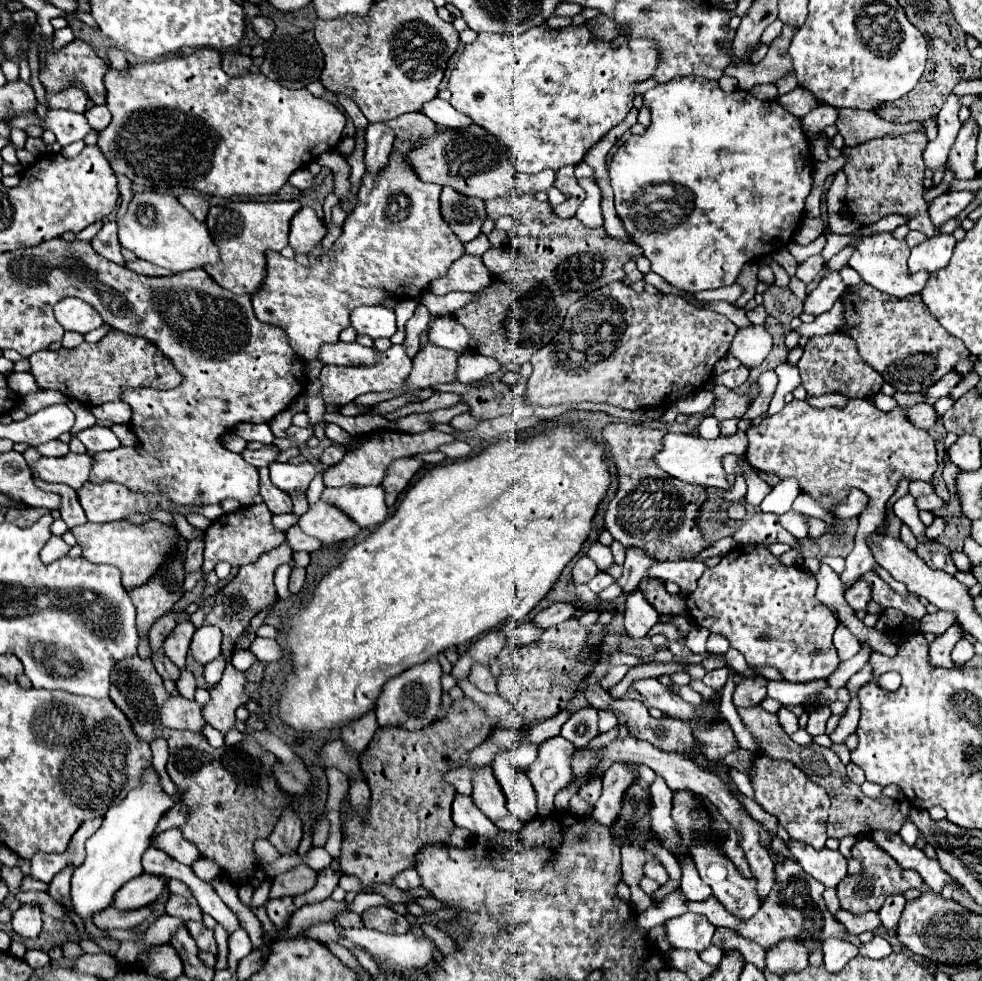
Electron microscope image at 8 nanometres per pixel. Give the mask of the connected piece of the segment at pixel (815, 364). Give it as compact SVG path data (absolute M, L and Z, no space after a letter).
M839 332L827 336L813 336L805 346L803 358L799 360L797 368L803 380L803 388L809 396L843 394L849 398L871 398L883 386L883 378L879 376L879 372L861 362L855 340Z

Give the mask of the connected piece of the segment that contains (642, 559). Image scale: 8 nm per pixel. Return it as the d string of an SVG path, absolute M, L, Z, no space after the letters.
M629 548L627 556L625 556L625 564L623 564L623 576L617 580L617 584L623 588L623 594L631 594L639 582L647 576L647 568L657 562L653 558L649 558L647 554L643 554L637 548Z

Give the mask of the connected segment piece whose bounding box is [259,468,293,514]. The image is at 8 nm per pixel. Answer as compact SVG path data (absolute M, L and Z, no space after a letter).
M269 468L259 470L259 486L261 486L261 482L263 482L263 500L273 514L283 514L283 512L293 510L291 498L283 490L273 486L273 482L269 480Z

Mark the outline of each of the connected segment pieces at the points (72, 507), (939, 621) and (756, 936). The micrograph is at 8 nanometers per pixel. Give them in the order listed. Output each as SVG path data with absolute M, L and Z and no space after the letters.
M33 476L35 480L35 486L45 490L45 492L55 492L61 496L61 506L59 506L59 512L61 512L61 518L65 520L65 524L69 528L75 528L75 526L81 526L87 522L87 516L77 500L77 492L73 492L71 486L67 484L49 484L49 482L43 482L39 480L39 476Z
M941 612L926 614L920 620L920 630L923 634L934 633L942 635L948 628L956 623L956 614L953 612Z
M789 858L783 864L775 864L775 872L777 872L777 880L775 880L773 890L769 892L767 900L761 904L759 912L747 922L741 922L739 918L731 916L715 896L711 896L705 902L689 902L689 910L707 916L713 926L731 928L737 934L741 934L743 938L757 942L759 946L775 944L789 936L799 938L799 942L803 942L805 946L809 942L809 946L813 946L813 950L821 948L821 938L829 938L829 936L847 939L857 947L861 945L858 936L847 932L845 926L841 922L837 922L831 912L827 912L827 906L823 904L823 888L825 886L821 882L817 882L813 876L803 872L803 868Z

